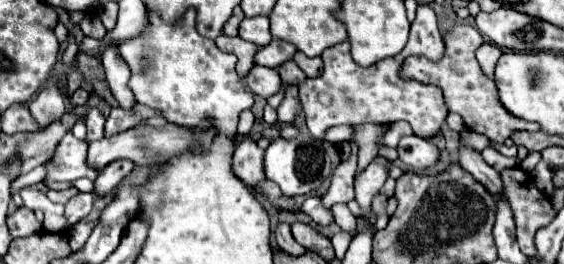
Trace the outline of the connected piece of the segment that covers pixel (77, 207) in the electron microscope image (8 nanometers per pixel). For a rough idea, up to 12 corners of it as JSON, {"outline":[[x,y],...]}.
{"outline":[[79,193],[65,205],[69,225],[89,215],[93,193]]}

